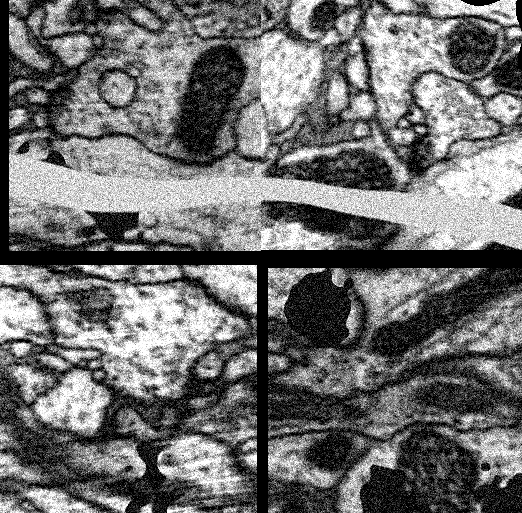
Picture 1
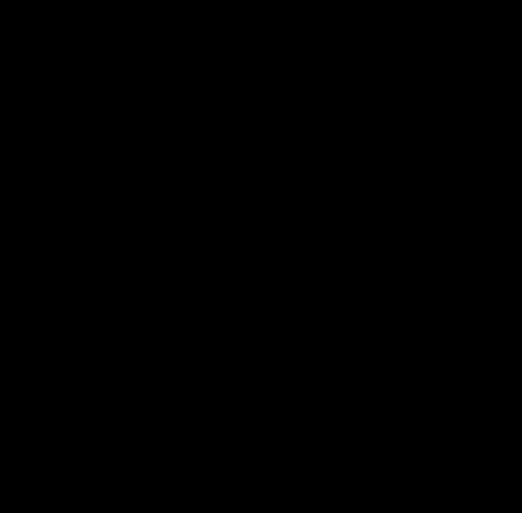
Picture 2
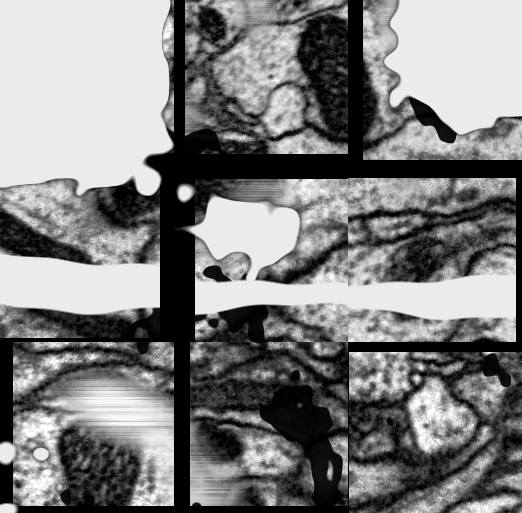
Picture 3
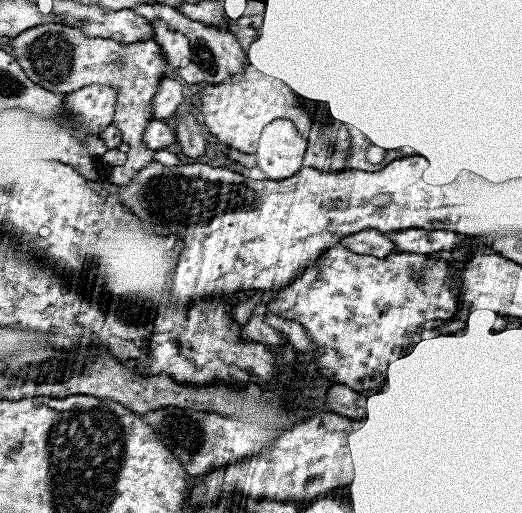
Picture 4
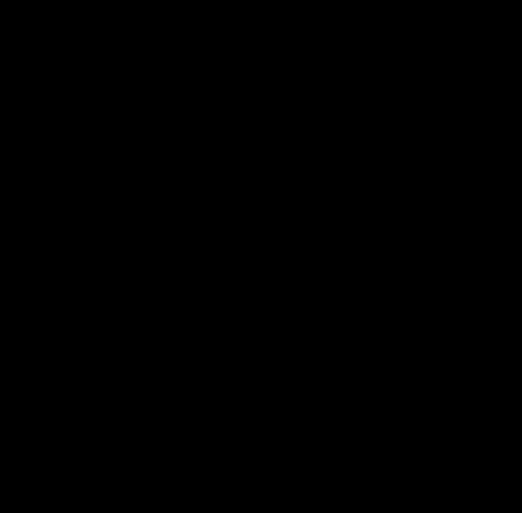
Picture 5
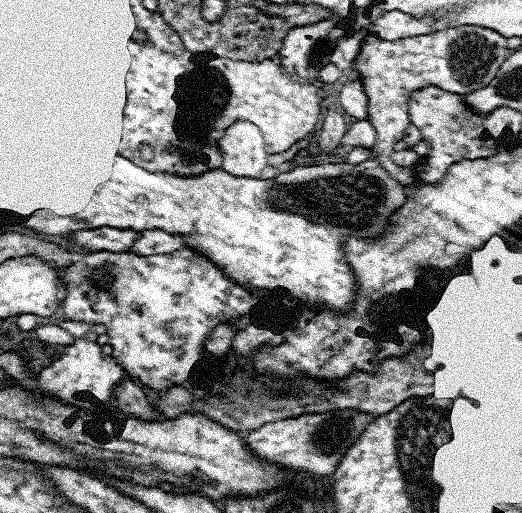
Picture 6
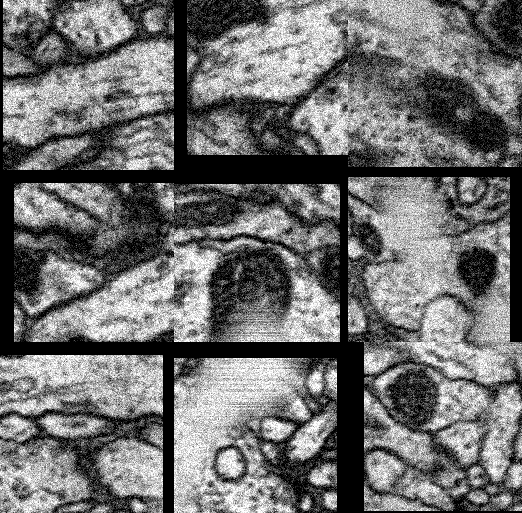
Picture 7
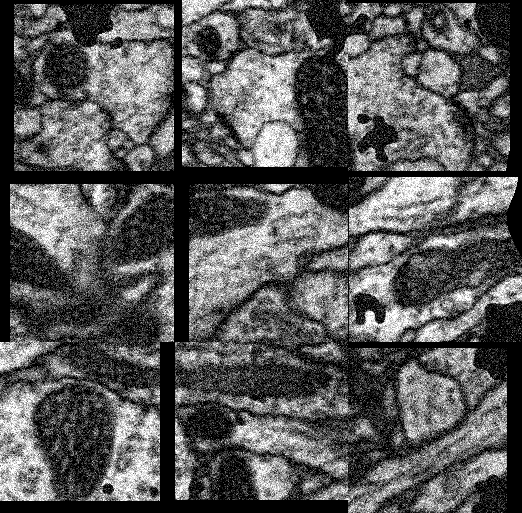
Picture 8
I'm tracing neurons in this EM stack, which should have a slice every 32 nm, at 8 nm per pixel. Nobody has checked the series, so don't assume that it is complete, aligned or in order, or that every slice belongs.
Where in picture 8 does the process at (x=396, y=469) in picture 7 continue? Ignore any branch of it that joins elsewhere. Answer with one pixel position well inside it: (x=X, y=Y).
(x=26, y=123)

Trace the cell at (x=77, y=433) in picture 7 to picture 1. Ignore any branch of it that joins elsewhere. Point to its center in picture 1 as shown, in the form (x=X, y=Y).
(x=119, y=269)

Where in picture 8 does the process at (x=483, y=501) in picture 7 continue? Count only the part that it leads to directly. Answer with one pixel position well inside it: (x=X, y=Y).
(x=141, y=160)

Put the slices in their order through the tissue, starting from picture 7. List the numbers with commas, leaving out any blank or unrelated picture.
7, 4, 6, 1, 3, 8

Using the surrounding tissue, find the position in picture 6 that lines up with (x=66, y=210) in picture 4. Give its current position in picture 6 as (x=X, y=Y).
(x=455, y=210)

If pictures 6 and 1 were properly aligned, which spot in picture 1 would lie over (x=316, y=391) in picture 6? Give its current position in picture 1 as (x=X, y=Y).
(x=321, y=411)

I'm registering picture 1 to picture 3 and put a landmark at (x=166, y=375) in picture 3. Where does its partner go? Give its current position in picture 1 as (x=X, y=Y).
(x=371, y=391)

